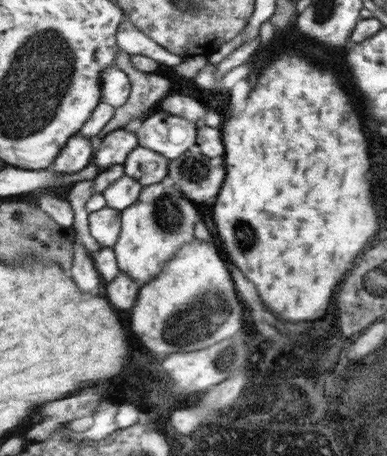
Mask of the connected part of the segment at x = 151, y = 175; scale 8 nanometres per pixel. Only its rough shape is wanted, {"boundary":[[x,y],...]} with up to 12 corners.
{"boundary":[[138,146],[123,165],[145,187],[169,176],[170,160]]}

